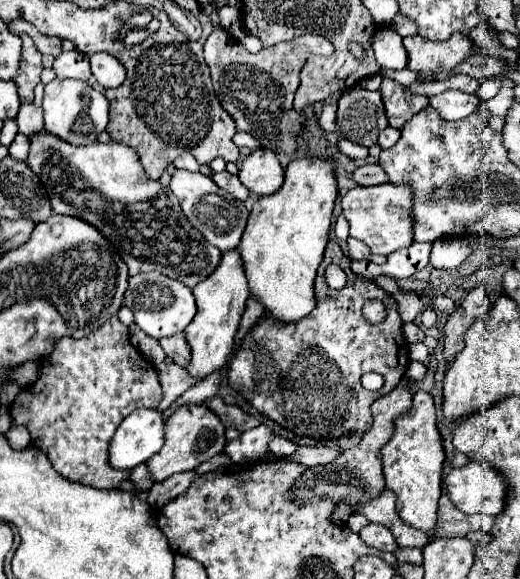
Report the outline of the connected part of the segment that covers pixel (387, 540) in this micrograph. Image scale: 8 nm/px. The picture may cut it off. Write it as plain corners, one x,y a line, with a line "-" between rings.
369,523
369,525
367,525
359,535
361,535
361,539
363,539
367,545
371,545
371,547
375,547
375,549
389,551
389,553
393,553
393,551
399,549
397,541
393,539
391,531
389,531
385,525

